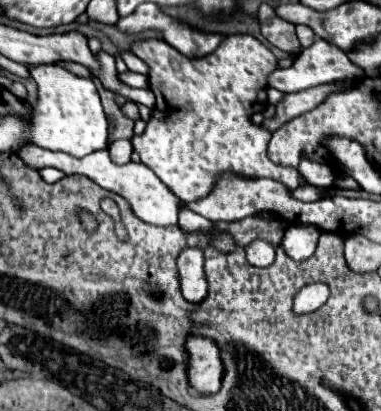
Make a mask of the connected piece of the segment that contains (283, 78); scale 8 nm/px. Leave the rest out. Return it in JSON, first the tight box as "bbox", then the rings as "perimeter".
{"bbox":[269,38,363,94],"perimeter":[[[315,38],[315,42],[309,48],[303,48],[301,54],[295,58],[295,62],[289,68],[277,68],[275,72],[269,74],[269,86],[291,94],[291,92],[301,92],[319,84],[329,84],[335,80],[359,80],[363,78],[363,70],[355,64],[351,64],[351,60],[347,58],[347,54],[343,50],[337,50],[337,46],[333,46],[331,42],[325,42],[323,38]]]}

